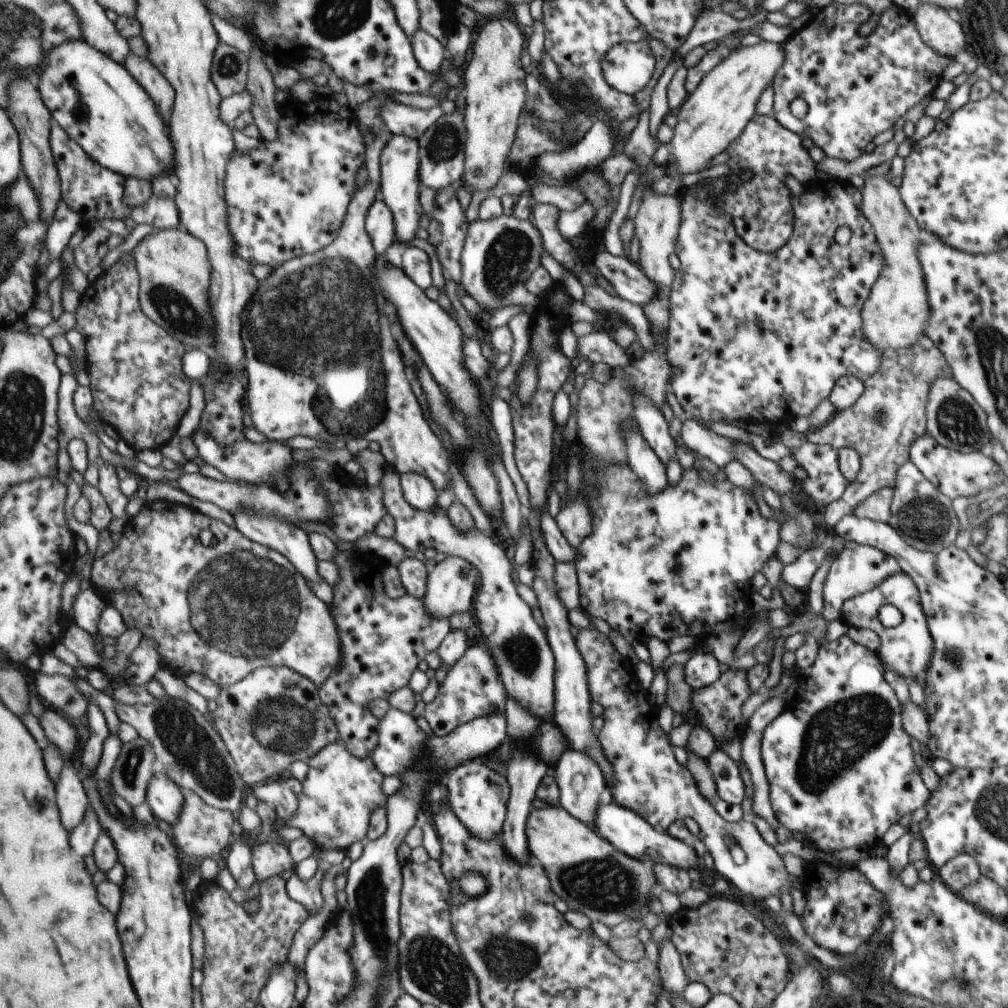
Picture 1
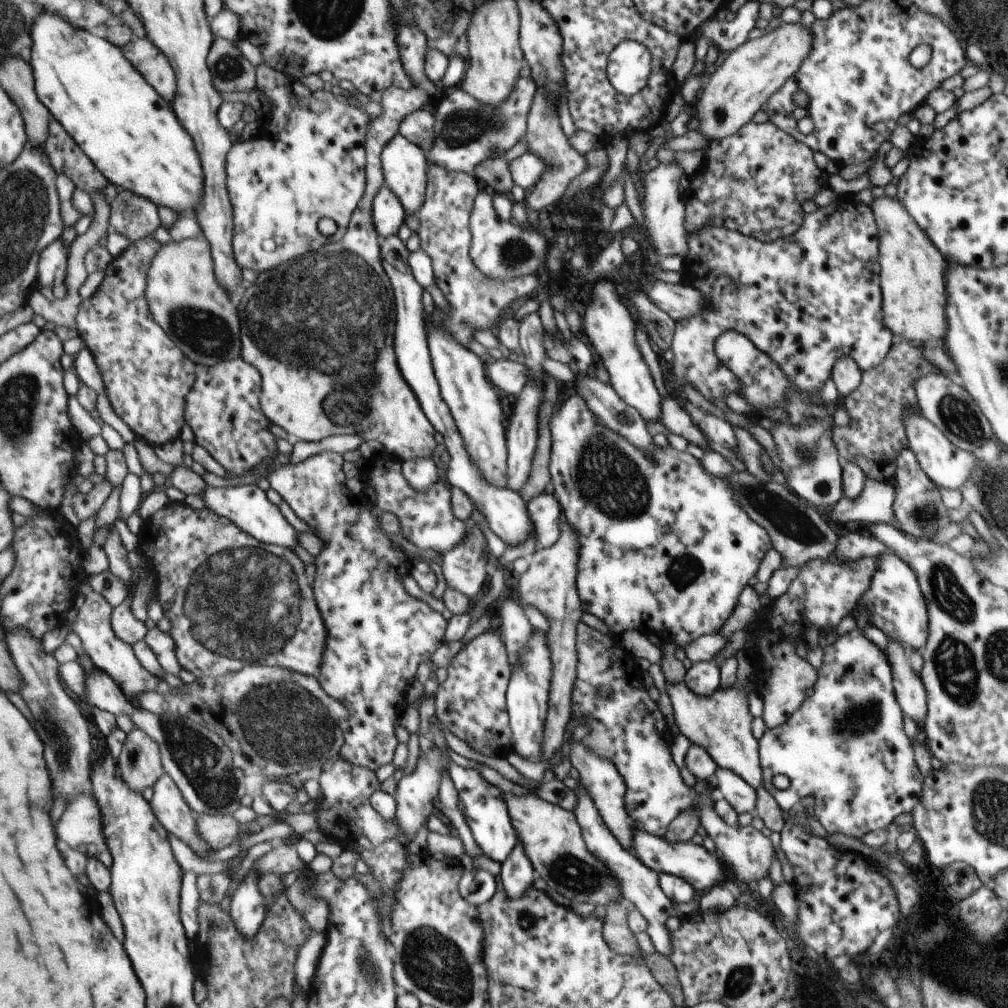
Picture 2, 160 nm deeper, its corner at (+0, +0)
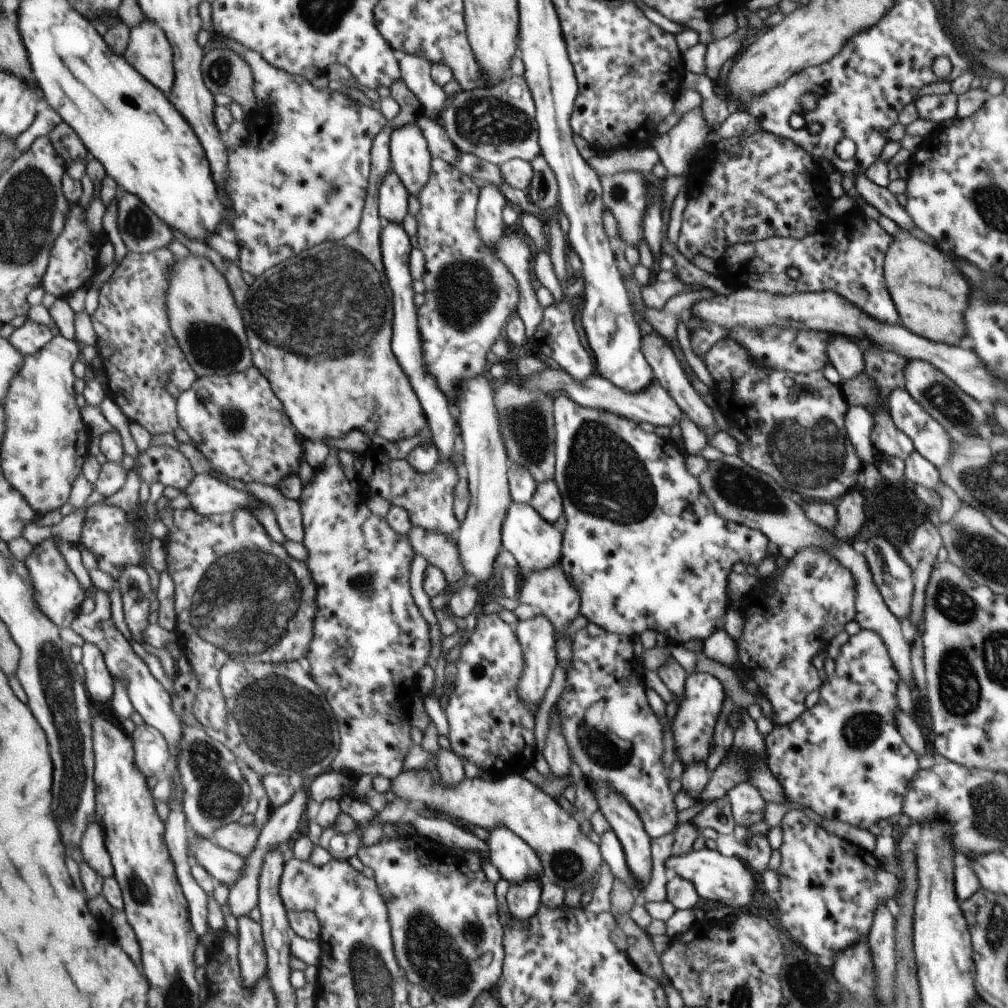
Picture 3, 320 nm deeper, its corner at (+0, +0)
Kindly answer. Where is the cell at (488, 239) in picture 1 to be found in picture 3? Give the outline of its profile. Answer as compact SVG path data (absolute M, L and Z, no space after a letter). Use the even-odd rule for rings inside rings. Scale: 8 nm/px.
M487 185L481 187L481 204L477 204L476 229L480 234L480 239L492 250L494 254L494 242L503 234L502 210L507 204L506 198L503 196L498 186Z

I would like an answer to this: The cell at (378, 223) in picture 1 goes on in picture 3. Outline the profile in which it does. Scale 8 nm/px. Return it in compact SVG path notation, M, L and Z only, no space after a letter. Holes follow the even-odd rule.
M393 170L386 174L380 186L380 215L385 221L401 223L409 212L409 192Z

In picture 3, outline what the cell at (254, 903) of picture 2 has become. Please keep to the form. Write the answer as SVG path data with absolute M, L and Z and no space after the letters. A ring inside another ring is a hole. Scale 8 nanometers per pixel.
M249 917L237 919L240 942L241 968L248 989L254 989L268 976L268 952L261 923Z

